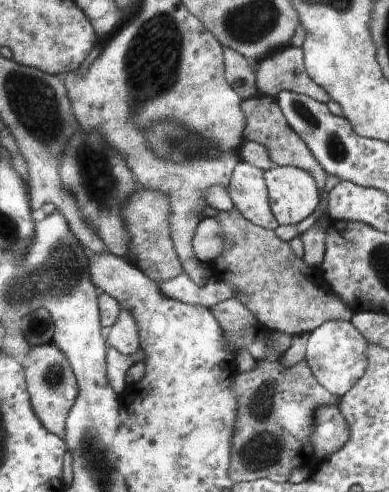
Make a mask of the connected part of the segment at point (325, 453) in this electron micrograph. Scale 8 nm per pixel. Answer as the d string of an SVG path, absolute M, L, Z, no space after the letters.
M331 405L317 411L316 430L312 438L315 457L322 460L335 454L350 439L350 426L340 408Z

